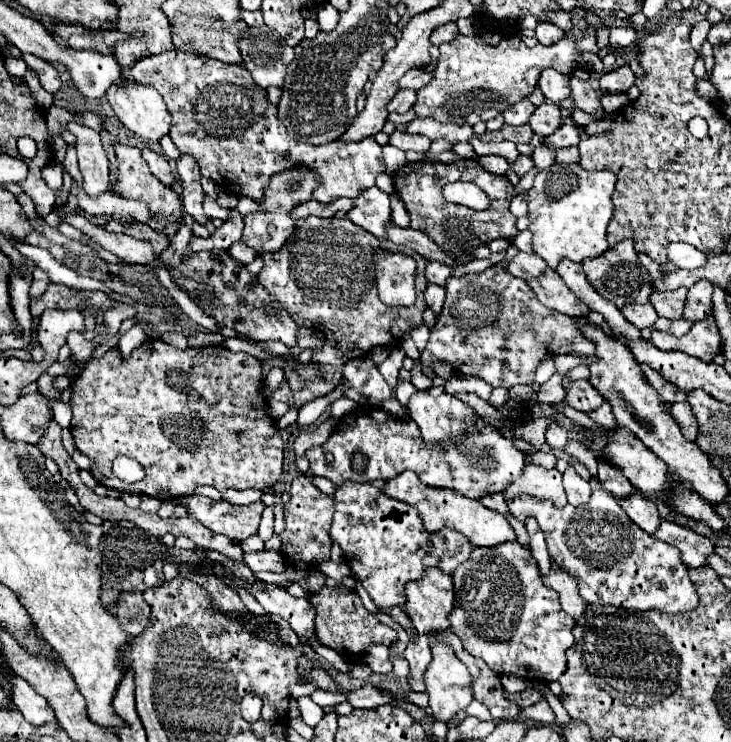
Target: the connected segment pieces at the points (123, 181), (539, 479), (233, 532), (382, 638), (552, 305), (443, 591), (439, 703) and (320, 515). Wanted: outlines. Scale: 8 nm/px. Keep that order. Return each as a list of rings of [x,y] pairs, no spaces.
[[[116,144],[116,184],[112,186],[112,194],[146,202],[150,216],[160,216],[162,212],[162,196],[176,194],[172,188],[164,186],[150,170],[148,164],[142,160],[142,152],[138,148],[120,146]]]
[[[526,464],[524,474],[506,488],[504,498],[512,500],[518,494],[528,494],[540,500],[550,500],[556,508],[566,506],[562,474],[558,470],[546,470],[534,464]]]
[[[190,496],[182,500],[172,500],[174,504],[186,504],[186,510],[190,516],[194,516],[200,524],[210,528],[216,534],[228,534],[234,540],[244,540],[258,532],[260,516],[264,510],[262,500],[248,504],[248,506],[236,506],[226,500],[214,502],[206,496]]]
[[[322,586],[318,592],[310,596],[310,602],[316,608],[316,618],[314,618],[316,638],[328,648],[336,650],[340,656],[346,656],[348,660],[360,660],[372,644],[390,646],[398,638],[398,634],[390,626],[382,624],[372,612],[364,608],[358,594],[350,588]]]
[[[518,252],[510,262],[504,264],[506,272],[516,278],[526,280],[526,284],[534,290],[540,304],[550,310],[562,312],[566,316],[588,316],[590,310],[582,304],[562,282],[562,278],[546,266],[546,262],[536,254]]]
[[[426,568],[422,580],[406,584],[404,612],[418,634],[450,628],[448,614],[454,608],[454,584],[438,568]]]
[[[432,634],[428,636],[430,636],[430,648],[432,648],[432,662],[424,672],[426,692],[430,696],[430,708],[432,708],[434,720],[448,722],[452,716],[456,716],[456,712],[464,710],[472,702],[472,676],[468,668],[456,658],[454,650],[448,644],[434,640]]]
[[[296,476],[290,484],[290,502],[284,508],[284,532],[282,532],[282,554],[288,562],[306,562],[316,566],[322,560],[330,558],[330,520],[334,516],[334,500],[322,494],[312,478]]]

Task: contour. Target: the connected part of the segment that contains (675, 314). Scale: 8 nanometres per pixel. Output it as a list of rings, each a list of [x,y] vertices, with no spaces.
[[[676,288],[676,290],[668,290],[668,292],[654,292],[650,302],[652,302],[658,316],[668,318],[668,320],[678,320],[684,314],[686,294],[688,294],[688,288]]]

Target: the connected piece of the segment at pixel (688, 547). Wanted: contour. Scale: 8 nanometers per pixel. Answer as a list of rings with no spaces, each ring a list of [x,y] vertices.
[[[662,520],[662,524],[658,526],[654,536],[662,542],[676,546],[680,550],[682,562],[686,562],[692,568],[704,566],[706,556],[714,552],[714,544],[706,536],[702,536],[702,534],[690,530],[690,528],[678,526],[670,520]]]

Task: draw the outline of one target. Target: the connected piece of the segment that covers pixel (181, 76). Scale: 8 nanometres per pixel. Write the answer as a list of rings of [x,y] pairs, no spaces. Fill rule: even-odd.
[[[170,50],[138,60],[130,68],[130,78],[162,94],[172,114],[170,138],[176,148],[196,158],[202,176],[228,188],[236,196],[240,194],[260,202],[270,176],[306,166],[318,176],[318,188],[310,200],[332,204],[342,196],[358,198],[362,190],[374,186],[376,174],[384,172],[382,146],[374,136],[350,144],[330,142],[318,146],[290,138],[278,120],[276,106],[270,104],[266,92],[254,84],[244,64],[222,64],[206,56]]]

